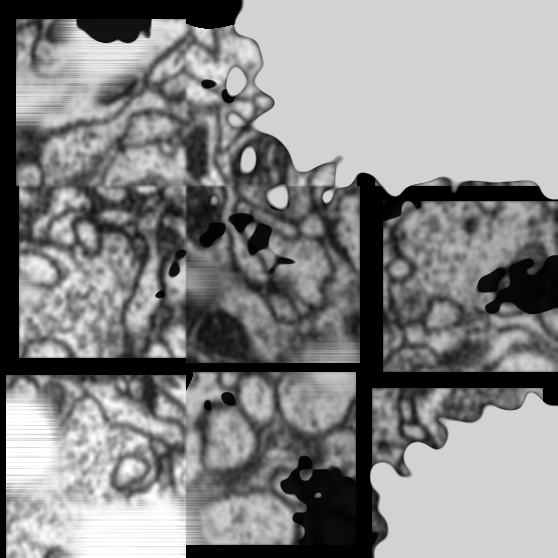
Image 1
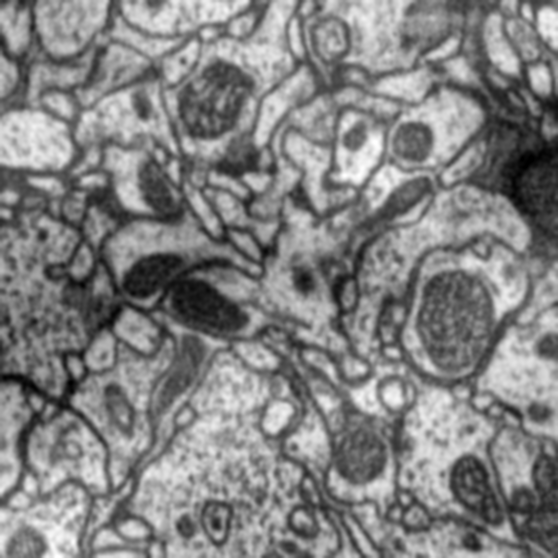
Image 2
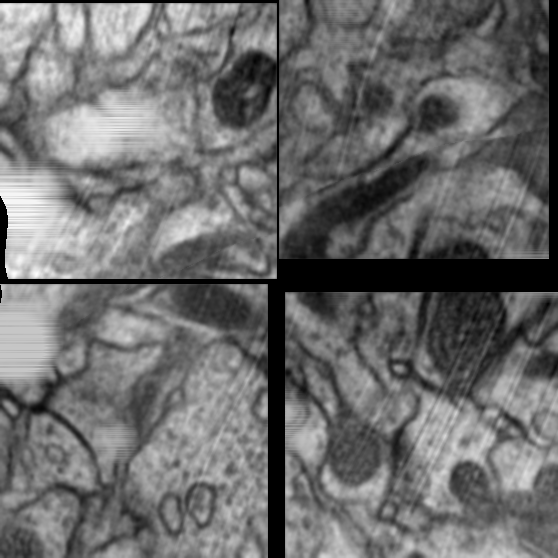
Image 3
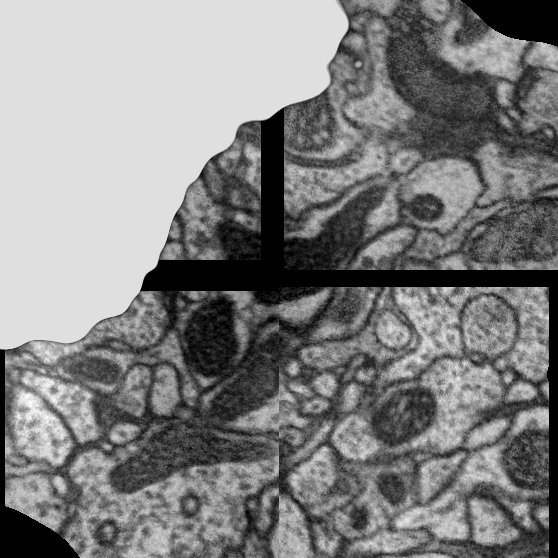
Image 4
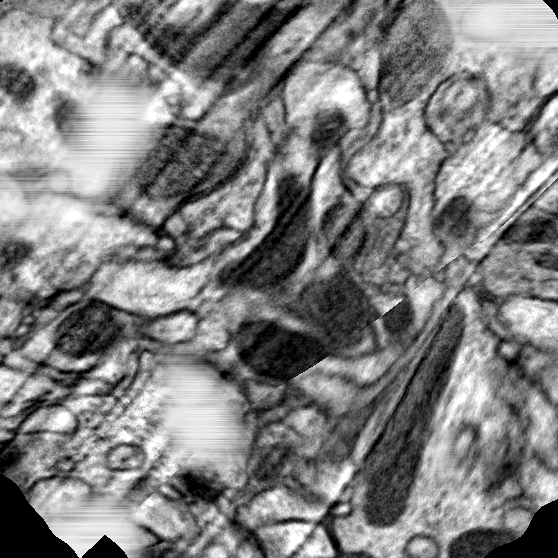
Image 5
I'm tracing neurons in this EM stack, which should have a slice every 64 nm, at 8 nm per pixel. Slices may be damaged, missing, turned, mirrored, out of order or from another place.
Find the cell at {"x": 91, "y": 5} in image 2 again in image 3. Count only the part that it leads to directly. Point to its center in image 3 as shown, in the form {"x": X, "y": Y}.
{"x": 113, "y": 24}

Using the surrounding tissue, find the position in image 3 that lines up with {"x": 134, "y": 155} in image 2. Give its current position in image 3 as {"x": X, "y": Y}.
{"x": 168, "y": 150}

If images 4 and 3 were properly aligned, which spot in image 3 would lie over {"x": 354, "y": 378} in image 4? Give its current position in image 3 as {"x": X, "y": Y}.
{"x": 262, "y": 157}

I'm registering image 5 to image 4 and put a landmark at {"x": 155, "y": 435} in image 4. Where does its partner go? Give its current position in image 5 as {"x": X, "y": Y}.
{"x": 373, "y": 450}

